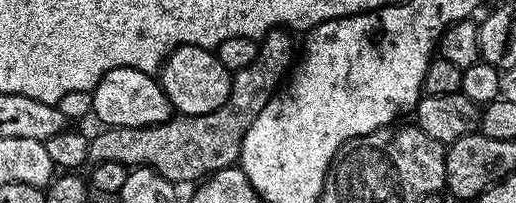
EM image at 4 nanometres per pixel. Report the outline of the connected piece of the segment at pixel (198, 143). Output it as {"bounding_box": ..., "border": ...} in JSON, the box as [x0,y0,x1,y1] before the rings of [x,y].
{"bounding_box":[89,28,295,184],"border":[[[278,28],[270,30],[268,34],[260,39],[255,60],[251,64],[247,64],[247,68],[238,70],[233,74],[233,91],[231,96],[227,96],[227,104],[223,104],[223,108],[206,114],[177,114],[172,118],[168,118],[165,123],[155,124],[154,127],[98,129],[98,134],[94,133],[89,139],[89,162],[93,164],[98,162],[123,164],[130,168],[146,166],[155,172],[159,172],[159,176],[167,176],[167,180],[171,180],[175,184],[182,184],[181,182],[193,184],[212,174],[215,170],[222,170],[234,165],[241,157],[243,136],[247,136],[247,128],[251,128],[255,116],[259,116],[259,112],[263,112],[263,108],[267,108],[267,104],[274,94],[278,93],[279,87],[282,85],[281,77],[285,73],[288,75],[294,65],[295,50],[293,54],[292,37],[294,38],[294,35],[288,29]]]}

